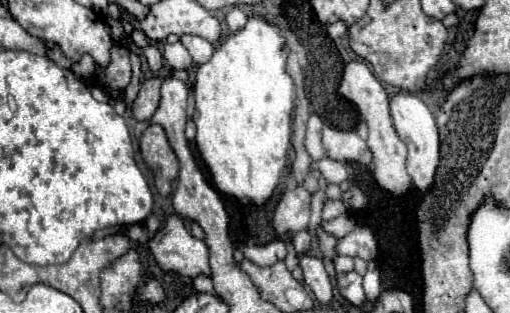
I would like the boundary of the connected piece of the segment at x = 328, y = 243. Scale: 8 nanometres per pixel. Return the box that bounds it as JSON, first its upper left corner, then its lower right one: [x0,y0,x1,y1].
[319,228,337,284]

